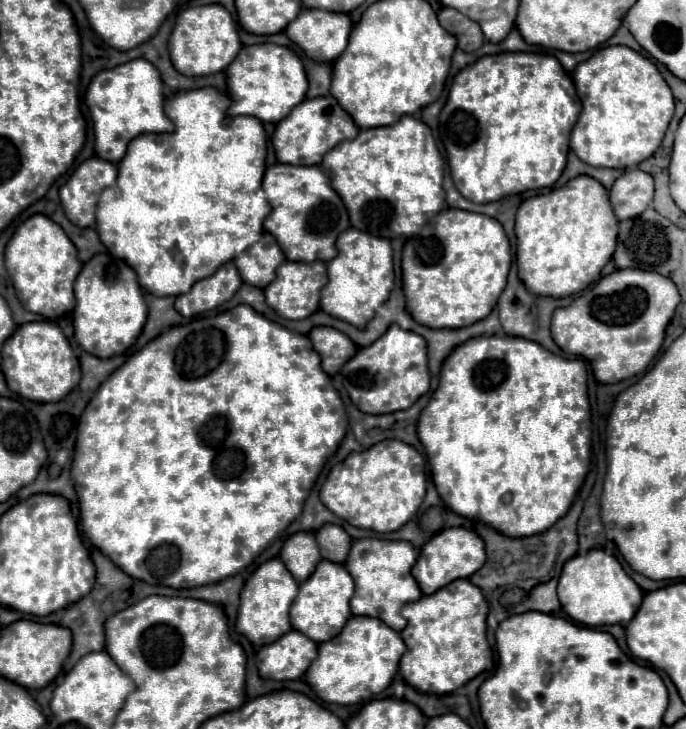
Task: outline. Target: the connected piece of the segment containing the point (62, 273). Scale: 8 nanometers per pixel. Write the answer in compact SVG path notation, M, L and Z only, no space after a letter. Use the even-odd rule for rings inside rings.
M32 215L26 219L6 245L6 271L12 279L20 303L50 321L70 313L76 305L74 279L80 273L76 247L64 233L64 229L46 215Z

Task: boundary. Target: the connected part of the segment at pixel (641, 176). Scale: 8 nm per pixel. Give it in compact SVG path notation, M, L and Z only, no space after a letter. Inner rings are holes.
M640 169L624 171L610 189L610 203L618 221L638 217L652 203L652 197L654 179Z

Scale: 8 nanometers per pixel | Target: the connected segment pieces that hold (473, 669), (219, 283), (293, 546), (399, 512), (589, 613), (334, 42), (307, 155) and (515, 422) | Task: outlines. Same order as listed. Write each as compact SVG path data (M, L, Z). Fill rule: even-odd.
M456 579L432 595L420 597L412 605L404 605L402 617L408 621L400 633L408 645L408 653L400 659L402 679L428 695L446 695L466 685L482 671L494 668L492 651L486 641L488 603L480 589L468 579Z
M224 263L212 277L196 281L188 293L176 297L174 307L182 317L200 315L232 299L240 285L242 279L236 273L234 263Z
M306 531L294 533L284 543L284 547L280 551L280 559L298 583L306 581L314 573L314 569L320 561L320 551L318 551L318 543L316 543L314 535L306 533Z
M386 439L362 453L350 453L328 473L320 501L340 519L354 527L376 533L398 531L418 511L426 495L426 473L422 455L396 439Z
M590 549L586 555L576 555L566 561L558 581L558 599L568 617L582 625L626 625L638 611L644 591L628 577L616 557L602 549Z
M302 9L296 21L286 27L286 35L312 61L334 63L348 45L350 29L352 21L344 13Z
M316 97L316 99L304 99L292 113L276 125L276 131L272 135L272 145L276 151L278 163L290 163L290 165L320 165L322 157L336 147L340 141L354 139L358 135L358 127L354 121L344 113L344 109L338 105L334 97Z
M498 335L474 337L472 341L458 345L450 353L450 357L444 361L442 373L440 373L440 385L434 391L430 403L420 413L418 439L422 441L424 451L428 455L428 463L430 463L430 471L432 471L432 479L438 489L438 495L456 515L462 515L462 517L478 521L478 523L486 523L506 537L530 537L530 535L544 533L560 517L564 517L568 513L568 509L570 509L570 505L588 473L588 465L590 465L590 403L588 403L588 393L586 393L586 365L582 359L558 357L558 355L550 353L548 349L544 349L542 345L522 339L522 337L514 337L514 339L508 335L504 335L504 337L498 337ZM506 493L512 495L512 503L508 503L508 505L504 505L500 501L502 495L506 495Z

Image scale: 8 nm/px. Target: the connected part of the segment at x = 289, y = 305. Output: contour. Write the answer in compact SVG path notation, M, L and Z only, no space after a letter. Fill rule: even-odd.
M284 261L280 269L276 269L276 279L264 289L266 303L284 319L306 319L318 309L320 289L326 285L326 281L328 281L326 265L322 261L314 261L314 263Z

